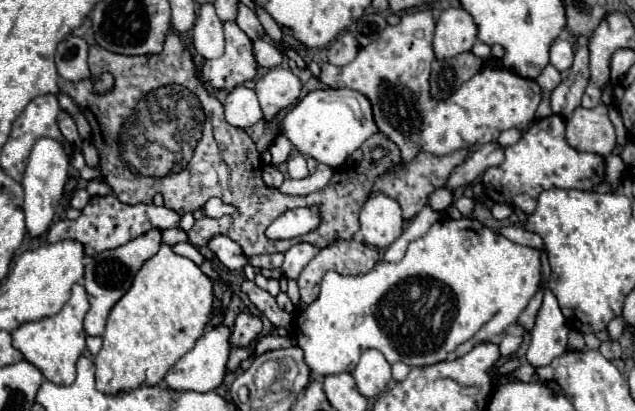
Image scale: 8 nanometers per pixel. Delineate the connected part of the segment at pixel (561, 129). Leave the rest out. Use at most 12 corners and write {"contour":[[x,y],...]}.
{"contour":[[535,119],[483,173],[495,203],[531,215],[545,189],[595,189],[605,161]]}

